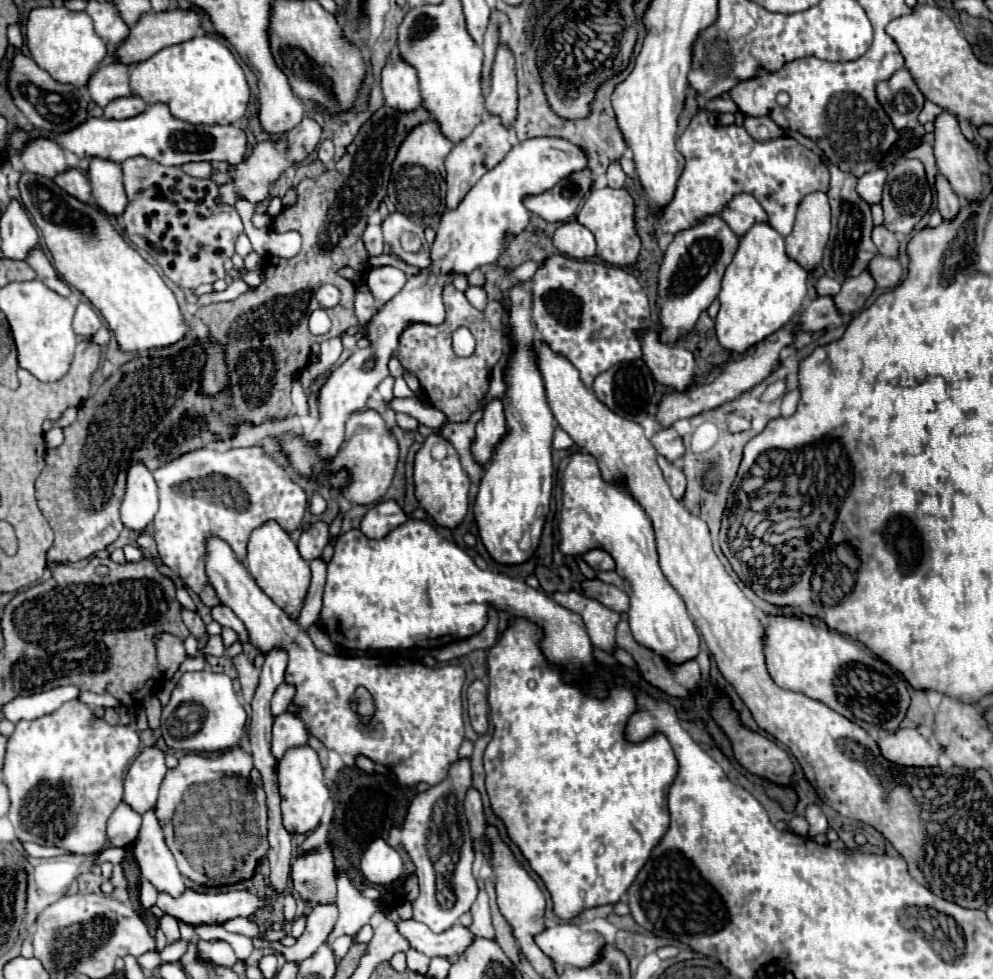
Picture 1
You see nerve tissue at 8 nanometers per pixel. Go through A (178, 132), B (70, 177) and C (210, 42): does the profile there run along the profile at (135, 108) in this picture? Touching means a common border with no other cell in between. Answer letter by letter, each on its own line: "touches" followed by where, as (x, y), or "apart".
A: touches (125, 118)
B: apart
C: touches (141, 98)

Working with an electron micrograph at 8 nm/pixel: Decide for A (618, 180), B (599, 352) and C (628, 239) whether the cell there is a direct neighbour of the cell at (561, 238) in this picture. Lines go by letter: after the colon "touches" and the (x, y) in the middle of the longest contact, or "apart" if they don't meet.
A: apart
B: touches (571, 256)
C: touches (590, 232)

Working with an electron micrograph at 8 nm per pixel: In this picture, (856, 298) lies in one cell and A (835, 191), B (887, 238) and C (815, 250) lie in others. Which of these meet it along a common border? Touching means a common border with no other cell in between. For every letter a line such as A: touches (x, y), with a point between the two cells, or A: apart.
A: touches (854, 276)
B: apart
C: apart

